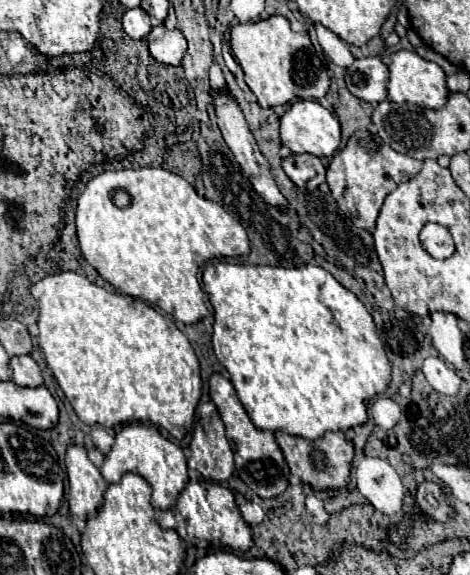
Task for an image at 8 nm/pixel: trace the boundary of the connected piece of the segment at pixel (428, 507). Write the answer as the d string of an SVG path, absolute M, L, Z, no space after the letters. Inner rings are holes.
M424 482L424 484L418 486L416 502L420 502L420 510L422 512L426 512L430 518L434 518L438 522L448 520L454 514L452 506L444 498L440 486L436 486L434 482Z

